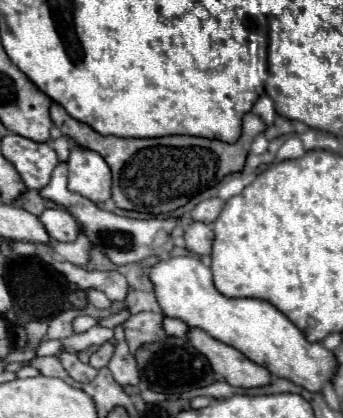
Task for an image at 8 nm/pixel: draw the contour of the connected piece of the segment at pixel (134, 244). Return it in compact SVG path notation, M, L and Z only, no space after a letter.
M60 162L54 172L52 172L52 178L50 182L40 188L40 196L58 204L58 206L64 206L78 222L80 230L86 234L86 238L90 240L92 244L92 250L98 250L102 254L106 254L116 266L122 266L122 264L132 264L132 262L140 262L148 256L160 256L160 258L168 258L170 256L170 250L172 250L172 236L170 232L174 230L178 218L146 218L146 220L138 220L138 218L126 218L126 216L116 216L114 212L108 212L108 210L102 210L98 208L92 200L80 196L80 194L74 194L66 188L66 182L68 182L68 168L64 162Z

